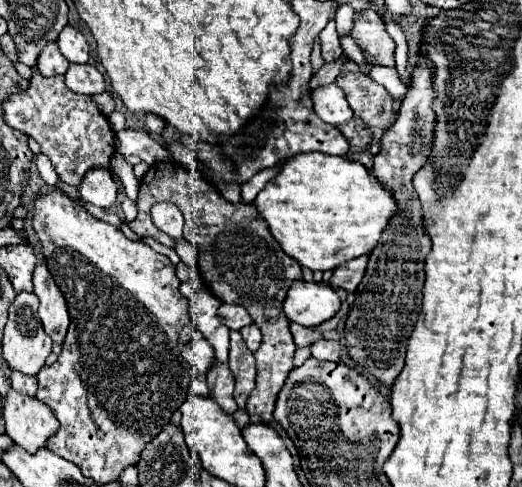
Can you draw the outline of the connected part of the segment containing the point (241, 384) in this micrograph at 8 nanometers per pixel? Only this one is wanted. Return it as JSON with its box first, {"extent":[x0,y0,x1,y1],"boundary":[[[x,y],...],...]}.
{"extent":[230,331,256,409],"boundary":[[[230,331],[230,371],[236,379],[236,389],[234,389],[234,399],[240,409],[246,407],[246,399],[250,391],[254,389],[254,379],[256,379],[256,361],[250,349],[246,347],[242,335],[238,331]]]}

